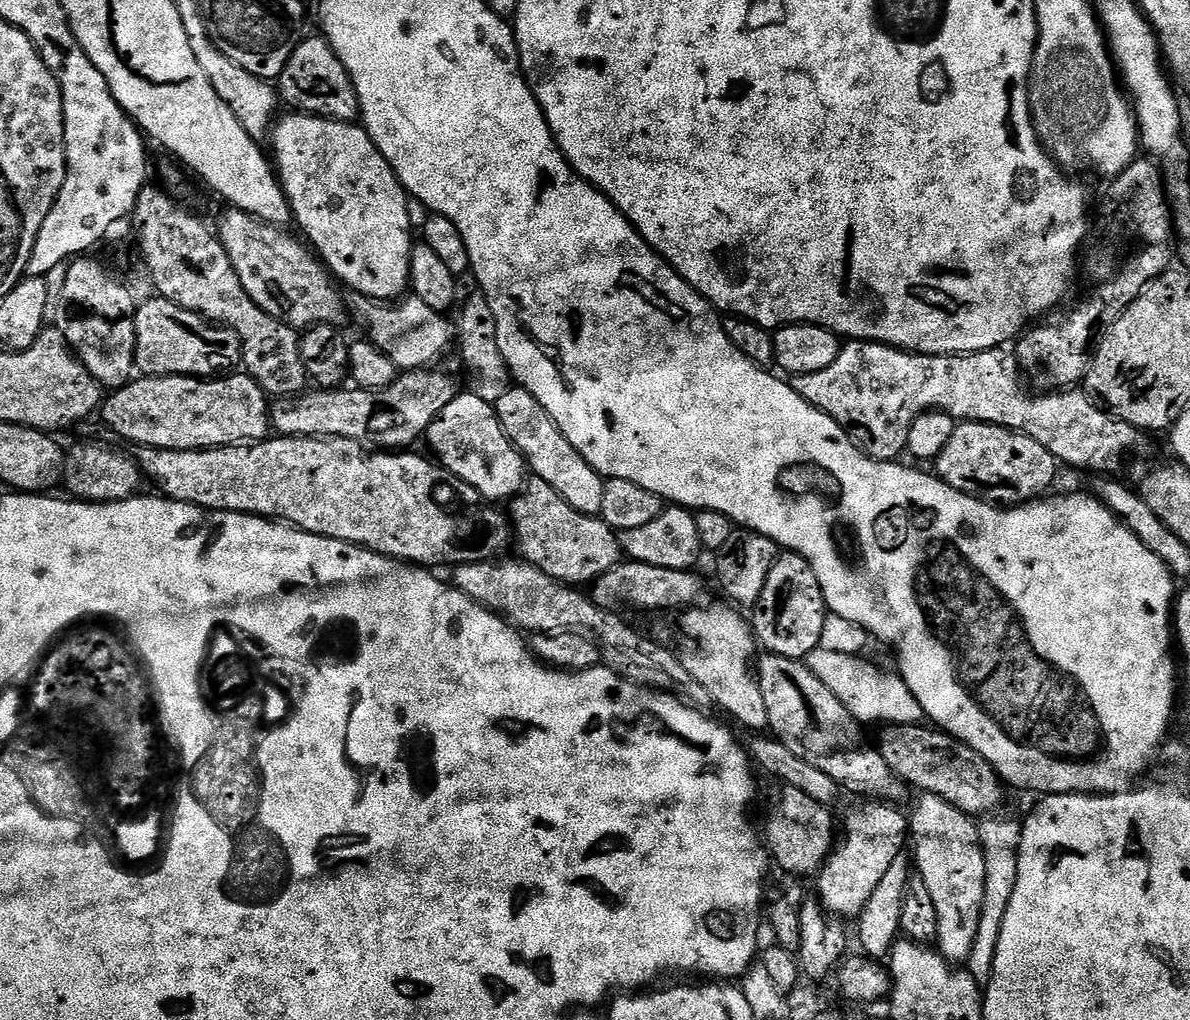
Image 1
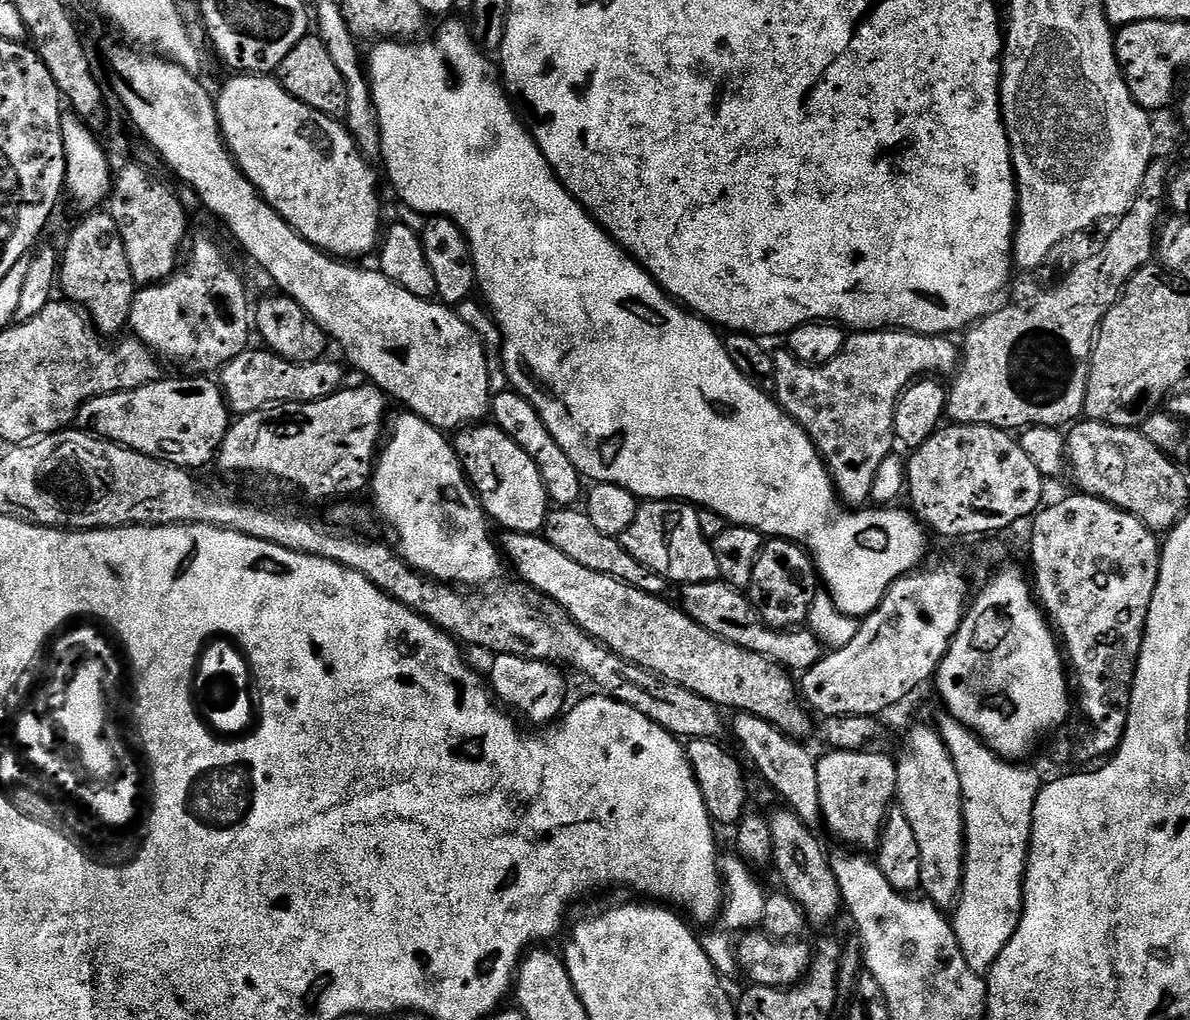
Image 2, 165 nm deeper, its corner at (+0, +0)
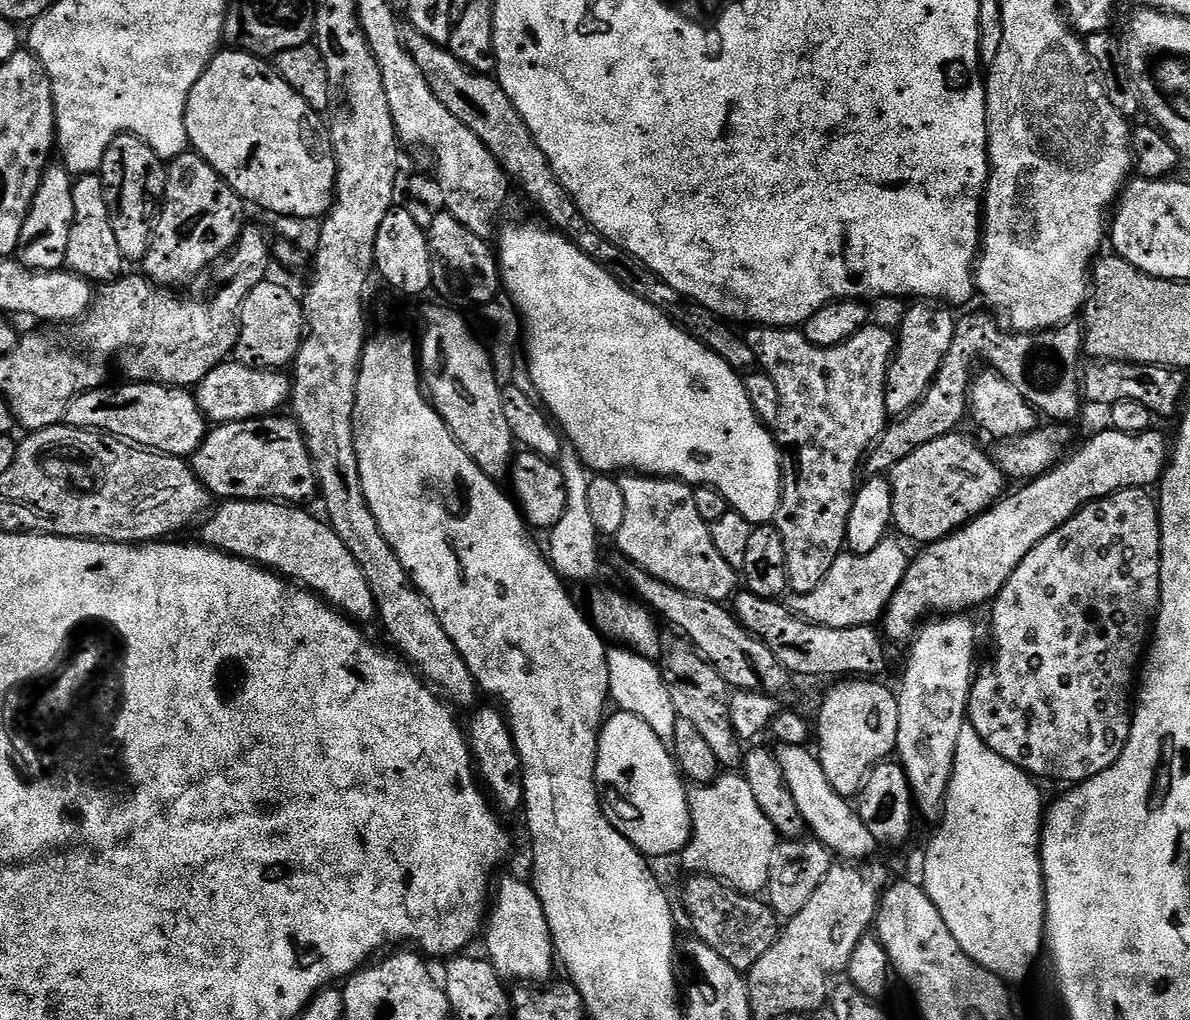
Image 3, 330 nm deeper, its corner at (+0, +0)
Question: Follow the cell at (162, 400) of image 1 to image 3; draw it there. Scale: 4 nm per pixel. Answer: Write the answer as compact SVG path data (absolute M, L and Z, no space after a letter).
M124 382L121 388L112 387L95 388L92 392L81 392L75 396L66 410L63 423L69 424L71 428L95 430L153 452L162 452L166 456L190 458L200 449L200 444L210 431L210 424L189 389L169 388L151 382Z

